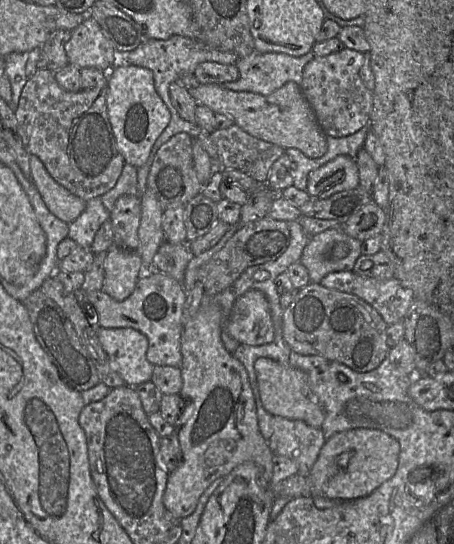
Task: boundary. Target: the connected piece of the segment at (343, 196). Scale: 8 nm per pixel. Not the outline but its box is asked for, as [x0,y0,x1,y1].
[301,185,374,223]

